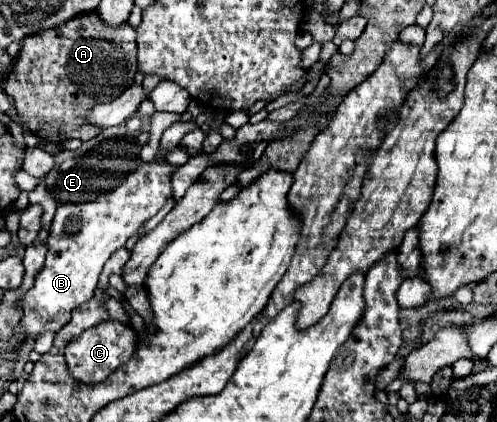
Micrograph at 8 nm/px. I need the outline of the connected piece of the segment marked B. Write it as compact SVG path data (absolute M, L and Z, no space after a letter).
M168 161L140 163L136 171L112 191L102 193L92 203L58 205L56 217L48 235L48 253L42 271L36 275L34 287L22 297L24 317L16 335L20 339L28 335L40 335L44 331L58 333L62 325L70 321L72 309L94 297L98 277L110 255L124 247L124 243L140 229L140 225L152 219L168 203L176 203L172 191L172 173L178 167Z

